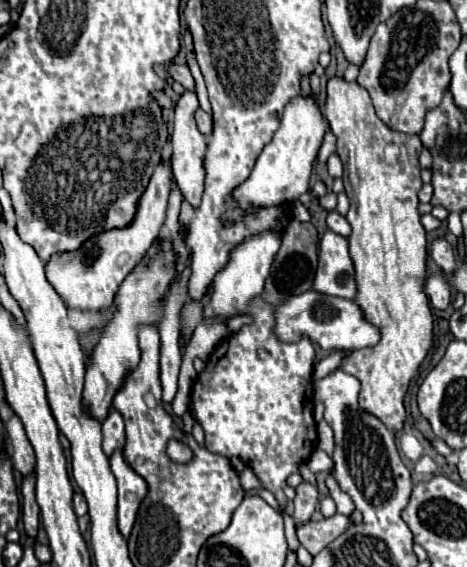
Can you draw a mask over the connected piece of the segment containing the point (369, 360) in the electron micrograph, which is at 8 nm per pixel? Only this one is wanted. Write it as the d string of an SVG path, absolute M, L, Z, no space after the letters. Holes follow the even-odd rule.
M332 78L328 82L328 98L326 98L326 118L330 122L330 130L336 136L336 154L340 156L344 166L342 180L345 193L350 201L346 219L352 226L350 236L350 256L355 269L355 280L358 284L356 302L364 310L366 318L376 324L382 332L382 338L372 348L354 350L350 358L342 360L340 368L348 374L354 374L362 382L360 390L360 406L380 418L392 432L398 432L404 424L404 394L408 390L408 382L418 372L418 366L426 358L432 348L432 312L428 298L424 294L426 280L426 261L428 257L427 236L420 224L418 214L418 190L422 188L420 180L420 164L418 154L422 150L422 142L418 136L408 136L402 132L390 130L376 114L370 102L368 92L358 82L346 82L342 78ZM396 144L400 148L400 158L396 166L390 166L384 160L384 146Z

